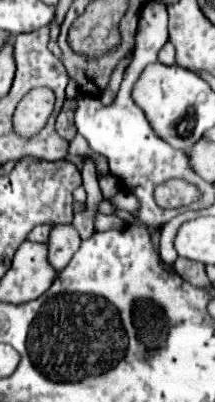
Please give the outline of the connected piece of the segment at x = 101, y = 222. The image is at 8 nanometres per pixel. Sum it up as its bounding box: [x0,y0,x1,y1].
[95,213,127,231]

